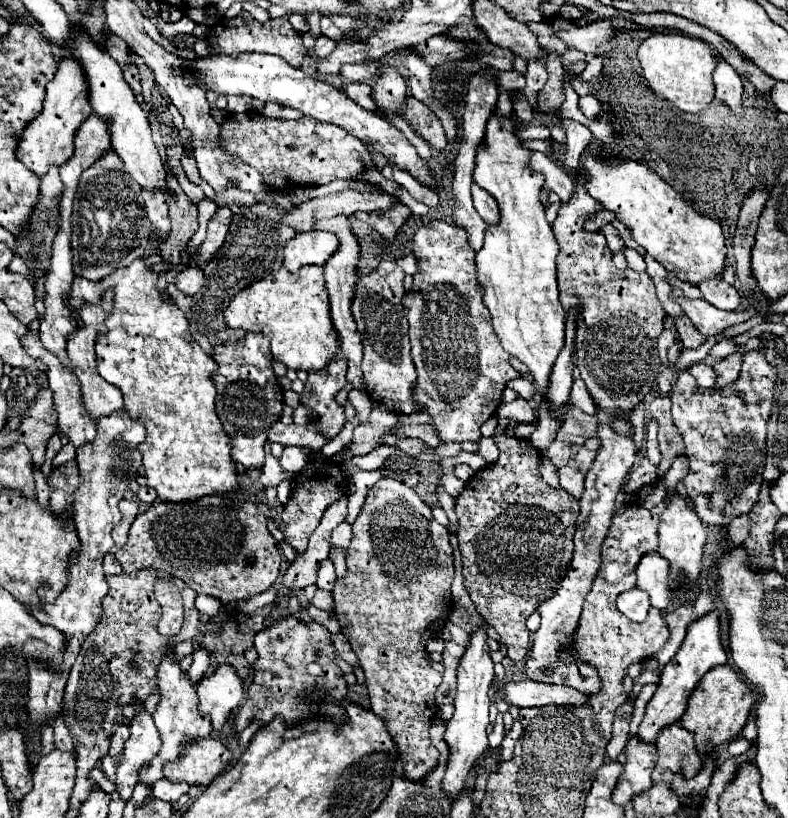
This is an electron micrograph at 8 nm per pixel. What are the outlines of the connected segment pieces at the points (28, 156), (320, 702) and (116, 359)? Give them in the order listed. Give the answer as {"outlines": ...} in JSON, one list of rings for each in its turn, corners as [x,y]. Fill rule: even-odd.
{"outlines":[[[[63,54],[63,60],[59,64],[59,70],[55,78],[47,84],[43,112],[25,126],[19,144],[17,144],[17,158],[39,178],[51,168],[51,166],[63,166],[73,156],[73,138],[81,122],[93,114],[87,98],[87,82],[83,76],[81,66],[69,58],[69,54]]],[[[285,616],[255,634],[255,650],[259,658],[253,664],[253,680],[247,688],[247,698],[233,720],[235,732],[245,730],[255,720],[265,726],[277,716],[285,720],[287,728],[315,718],[335,724],[347,720],[343,704],[347,702],[349,688],[335,660],[337,650],[333,650],[333,640],[325,626],[315,622],[305,624],[293,616]]],[[[131,264],[129,268],[125,270],[117,270],[113,274],[109,274],[107,278],[99,280],[99,282],[91,282],[87,278],[81,278],[81,276],[75,276],[73,280],[73,288],[71,292],[67,294],[67,306],[69,310],[75,314],[73,318],[81,324],[81,320],[77,318],[77,310],[87,306],[87,304],[99,304],[101,298],[105,296],[107,290],[113,290],[113,310],[111,314],[105,318],[105,326],[107,326],[107,334],[99,334],[97,336],[97,344],[95,344],[95,352],[97,352],[97,370],[101,374],[103,380],[107,380],[109,384],[117,386],[121,392],[123,392],[123,398],[125,398],[125,408],[127,408],[127,414],[141,422],[145,428],[147,428],[147,438],[145,442],[139,446],[139,452],[143,454],[143,468],[145,468],[145,478],[147,478],[147,486],[155,488],[159,498],[165,500],[165,502],[181,502],[181,500],[195,500],[195,498],[201,498],[201,496],[207,496],[207,494],[215,494],[215,492],[231,492],[231,490],[237,490],[237,472],[235,472],[235,464],[231,460],[231,444],[229,444],[229,438],[217,418],[217,412],[215,412],[215,388],[211,384],[211,374],[215,372],[217,364],[211,356],[207,356],[201,346],[197,342],[189,342],[187,338],[191,336],[189,332],[189,320],[185,318],[185,314],[175,306],[175,302],[171,300],[165,300],[163,298],[163,292],[157,288],[157,274],[147,266],[147,264]]]]}

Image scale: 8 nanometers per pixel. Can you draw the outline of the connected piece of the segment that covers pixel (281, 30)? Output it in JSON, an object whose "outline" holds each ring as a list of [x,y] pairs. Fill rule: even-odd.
{"outline":[[[241,12],[237,18],[219,20],[211,32],[209,32],[209,52],[211,54],[241,54],[241,52],[261,52],[261,54],[277,54],[283,60],[287,60],[291,66],[299,68],[307,48],[301,42],[301,36],[293,32],[293,28],[285,22],[267,22],[261,24],[255,18],[249,16],[249,12]]]}

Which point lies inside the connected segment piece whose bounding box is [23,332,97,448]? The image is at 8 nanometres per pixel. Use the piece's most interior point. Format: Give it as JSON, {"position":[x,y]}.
{"position":[73,421]}

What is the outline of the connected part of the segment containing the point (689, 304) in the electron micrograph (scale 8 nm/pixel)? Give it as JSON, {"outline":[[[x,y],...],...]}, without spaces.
{"outline":[[[677,296],[673,298],[681,304],[683,312],[689,316],[697,332],[705,338],[719,336],[723,334],[723,330],[759,316],[759,310],[755,310],[753,306],[743,312],[727,312],[727,310],[717,310],[715,306],[709,306],[705,300],[689,300],[689,298],[677,298]]]}

